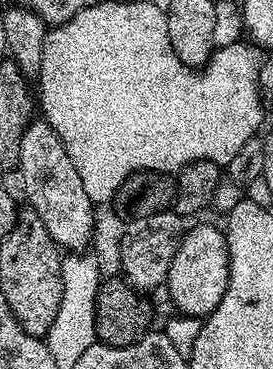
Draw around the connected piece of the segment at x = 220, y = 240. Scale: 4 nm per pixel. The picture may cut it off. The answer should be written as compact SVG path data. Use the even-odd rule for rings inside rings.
M196 225L185 232L182 243L174 255L174 263L170 263L166 290L172 296L179 312L185 317L205 318L222 303L222 295L226 295L226 287L230 279L230 259L228 258L228 239L223 228L215 229L212 225Z

